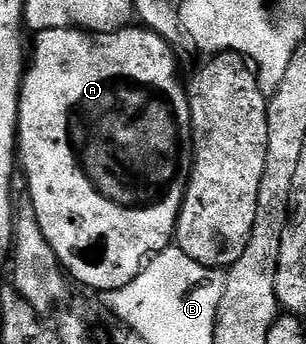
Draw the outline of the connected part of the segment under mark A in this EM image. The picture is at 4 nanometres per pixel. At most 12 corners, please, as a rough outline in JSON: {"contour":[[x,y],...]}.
{"contour":[[38,31],[19,164],[43,236],[116,293],[193,171],[174,45]]}

